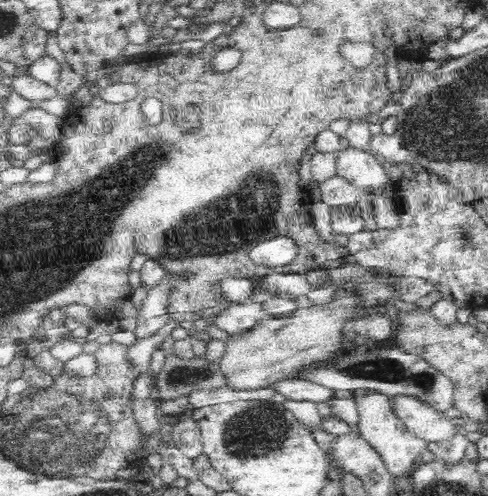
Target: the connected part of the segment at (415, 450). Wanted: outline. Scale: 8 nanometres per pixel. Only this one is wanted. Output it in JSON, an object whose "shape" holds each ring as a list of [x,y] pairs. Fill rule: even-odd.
{"shape":[[[357,391],[353,398],[358,403],[360,413],[356,428],[358,434],[380,455],[393,480],[406,476],[412,468],[412,462],[427,449],[427,442],[406,430],[406,427],[396,418],[388,396],[374,391]]]}

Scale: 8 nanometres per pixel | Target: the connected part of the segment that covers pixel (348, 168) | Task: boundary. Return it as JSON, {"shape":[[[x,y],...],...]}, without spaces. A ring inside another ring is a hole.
{"shape":[[[352,147],[338,151],[336,166],[336,174],[348,179],[361,191],[386,191],[389,174],[373,152],[368,153]]]}

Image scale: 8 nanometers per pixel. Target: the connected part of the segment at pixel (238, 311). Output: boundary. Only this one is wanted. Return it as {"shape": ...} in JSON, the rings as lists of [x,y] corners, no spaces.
{"shape":[[[247,300],[244,303],[231,301],[228,303],[228,308],[224,308],[213,317],[212,323],[220,330],[229,332],[230,336],[234,336],[246,332],[268,316],[263,306],[256,301]]]}

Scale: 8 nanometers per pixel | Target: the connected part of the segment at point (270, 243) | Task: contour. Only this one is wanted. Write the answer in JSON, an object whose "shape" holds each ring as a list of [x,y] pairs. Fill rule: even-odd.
{"shape":[[[275,236],[259,241],[248,255],[260,267],[284,267],[298,256],[298,244],[290,237]]]}

